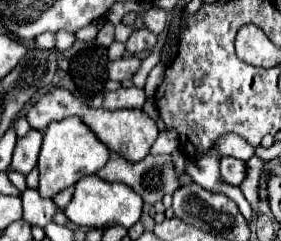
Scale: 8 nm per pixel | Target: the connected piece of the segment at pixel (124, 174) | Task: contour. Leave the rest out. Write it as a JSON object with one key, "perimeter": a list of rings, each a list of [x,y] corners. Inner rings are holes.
{"perimeter":[[[111,152],[109,162],[97,172],[97,178],[107,182],[123,182],[133,188],[143,202],[155,204],[165,194],[177,190],[177,176],[173,172],[171,156],[147,156],[141,162],[127,162],[121,154]]]}

